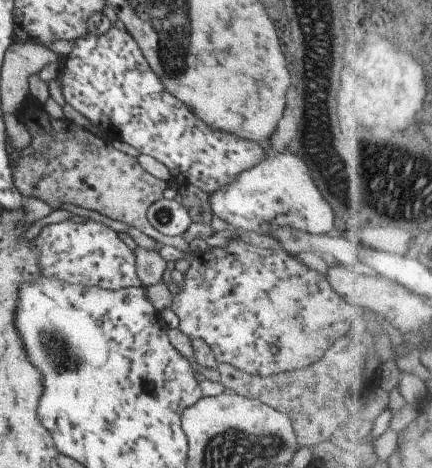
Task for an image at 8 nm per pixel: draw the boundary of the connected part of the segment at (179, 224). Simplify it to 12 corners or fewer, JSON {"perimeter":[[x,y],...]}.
{"perimeter":[[161,198],[147,212],[163,235],[183,235],[192,224],[184,205]]}

